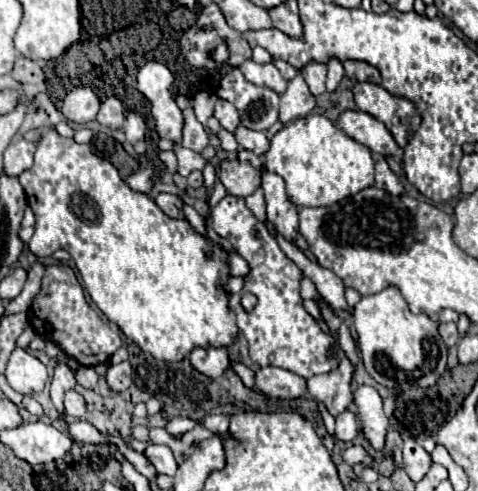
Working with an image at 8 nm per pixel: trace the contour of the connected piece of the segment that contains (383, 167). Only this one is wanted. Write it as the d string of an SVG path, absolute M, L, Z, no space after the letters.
M384 158L376 160L376 174L374 174L374 186L380 190L386 190L390 194L404 194L400 178L390 170L388 162Z

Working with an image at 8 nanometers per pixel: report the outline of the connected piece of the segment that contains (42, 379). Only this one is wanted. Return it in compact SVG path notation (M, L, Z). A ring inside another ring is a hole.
M16 348L10 354L4 374L8 374L8 384L22 396L42 392L42 388L48 382L46 366L22 348Z

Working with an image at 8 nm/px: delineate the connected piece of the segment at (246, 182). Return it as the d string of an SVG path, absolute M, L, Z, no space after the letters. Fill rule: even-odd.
M222 160L220 182L226 186L228 194L238 196L238 198L246 198L260 184L256 170L248 162L242 162L242 160Z

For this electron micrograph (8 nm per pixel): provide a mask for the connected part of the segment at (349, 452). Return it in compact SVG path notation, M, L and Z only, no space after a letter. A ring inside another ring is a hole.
M352 444L352 446L348 446L348 448L344 450L344 460L346 460L350 466L354 466L354 464L370 466L370 464L374 462L374 458L370 458L370 456L364 452L364 448L358 446L358 444Z

